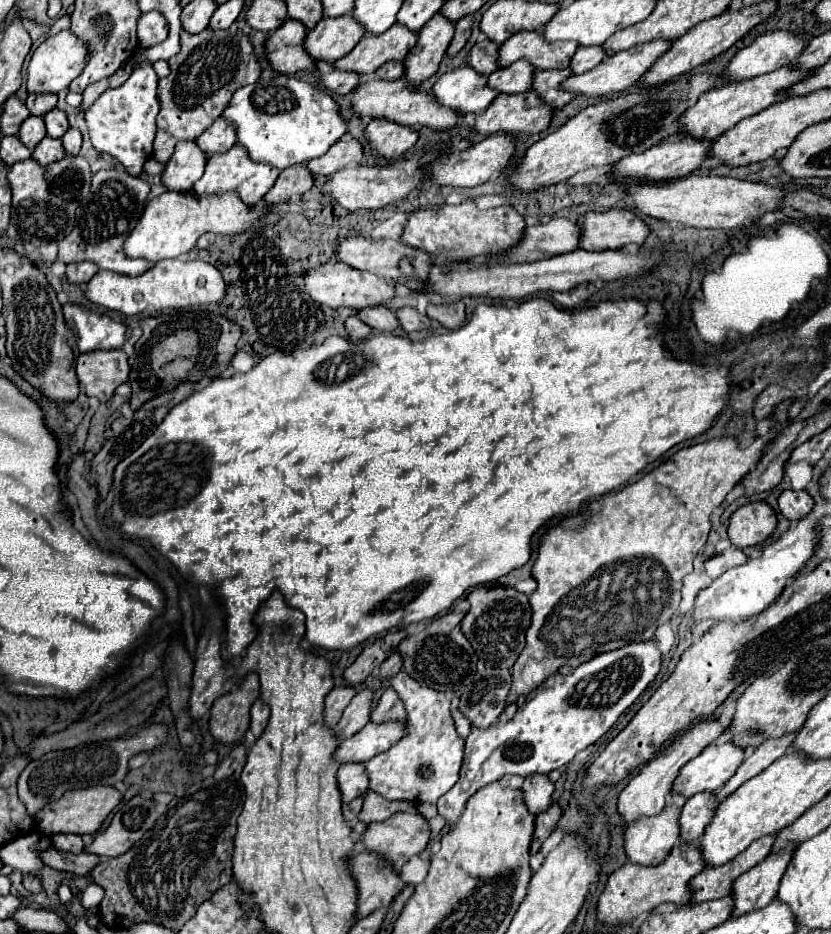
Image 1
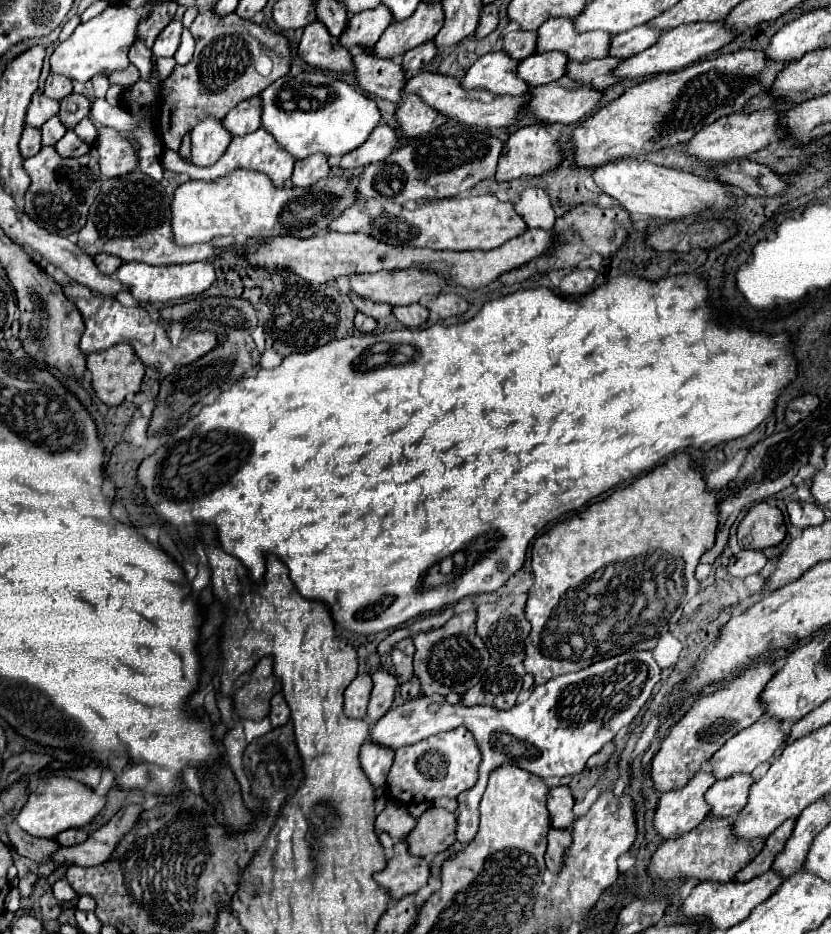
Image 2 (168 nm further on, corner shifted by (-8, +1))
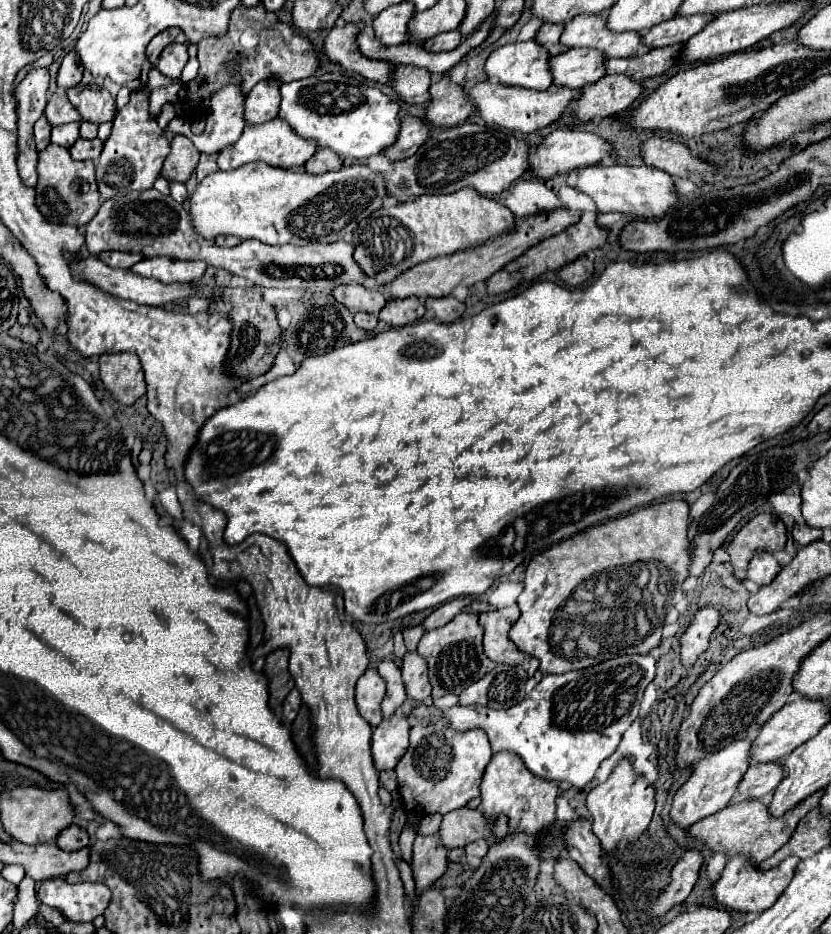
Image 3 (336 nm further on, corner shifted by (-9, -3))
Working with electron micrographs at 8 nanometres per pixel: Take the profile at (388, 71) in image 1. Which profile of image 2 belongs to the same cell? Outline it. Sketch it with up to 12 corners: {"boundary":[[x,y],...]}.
{"boundary":[[426,42],[402,56],[402,70],[412,74],[436,56],[434,42]]}

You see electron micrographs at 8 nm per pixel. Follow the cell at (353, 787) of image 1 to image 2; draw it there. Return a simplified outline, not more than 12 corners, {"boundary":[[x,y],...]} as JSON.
{"boundary":[[372,742],[360,750],[360,766],[374,788],[386,784],[394,752]]}

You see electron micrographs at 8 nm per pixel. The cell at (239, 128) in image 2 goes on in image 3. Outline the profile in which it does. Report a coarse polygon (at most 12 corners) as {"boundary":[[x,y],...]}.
{"boundary":[[279,80],[259,82],[247,94],[247,124],[279,112]]}

